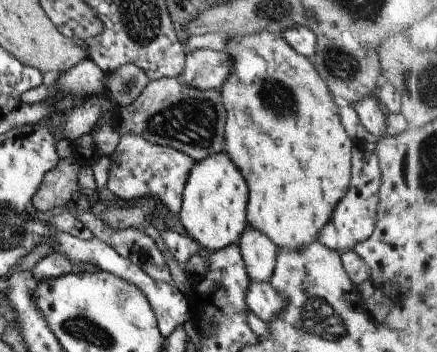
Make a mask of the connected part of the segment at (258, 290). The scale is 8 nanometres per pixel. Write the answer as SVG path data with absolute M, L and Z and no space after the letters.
M248 280L244 302L246 309L256 315L263 323L268 324L274 315L284 306L281 296L267 282Z

